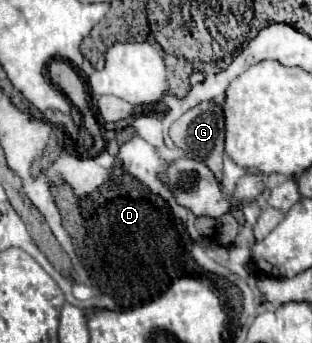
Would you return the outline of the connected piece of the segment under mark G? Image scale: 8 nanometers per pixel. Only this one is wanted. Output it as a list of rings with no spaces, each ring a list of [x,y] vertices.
[[[202,102],[198,106],[194,106],[192,110],[188,110],[186,114],[182,114],[172,126],[170,126],[170,138],[172,142],[186,152],[186,156],[204,162],[214,176],[218,178],[218,182],[222,184],[222,154],[224,154],[224,116],[222,116],[222,108],[214,102]]]

